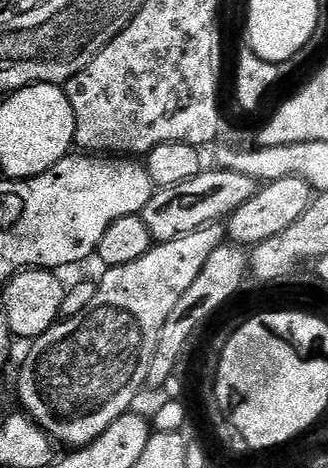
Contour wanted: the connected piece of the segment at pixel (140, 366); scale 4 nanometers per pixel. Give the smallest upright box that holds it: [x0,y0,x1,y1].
[19,222,225,450]

